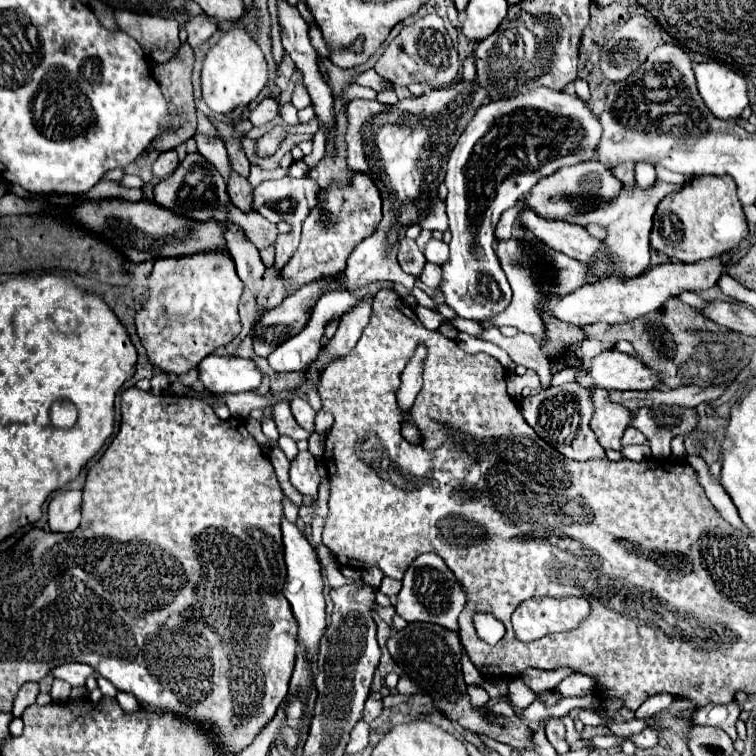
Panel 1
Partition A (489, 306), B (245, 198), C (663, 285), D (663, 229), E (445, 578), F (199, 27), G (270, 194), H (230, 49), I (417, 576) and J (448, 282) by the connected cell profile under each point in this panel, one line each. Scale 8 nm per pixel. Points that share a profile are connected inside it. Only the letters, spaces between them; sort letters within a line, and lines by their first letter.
A J
B
C
D
E I
F
G
H

